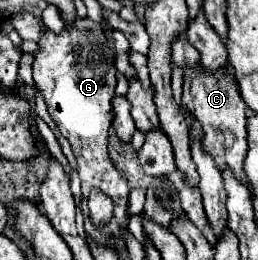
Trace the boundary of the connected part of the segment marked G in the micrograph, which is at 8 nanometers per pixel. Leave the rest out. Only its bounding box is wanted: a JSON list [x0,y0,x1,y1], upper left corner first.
[33,18,129,244]

